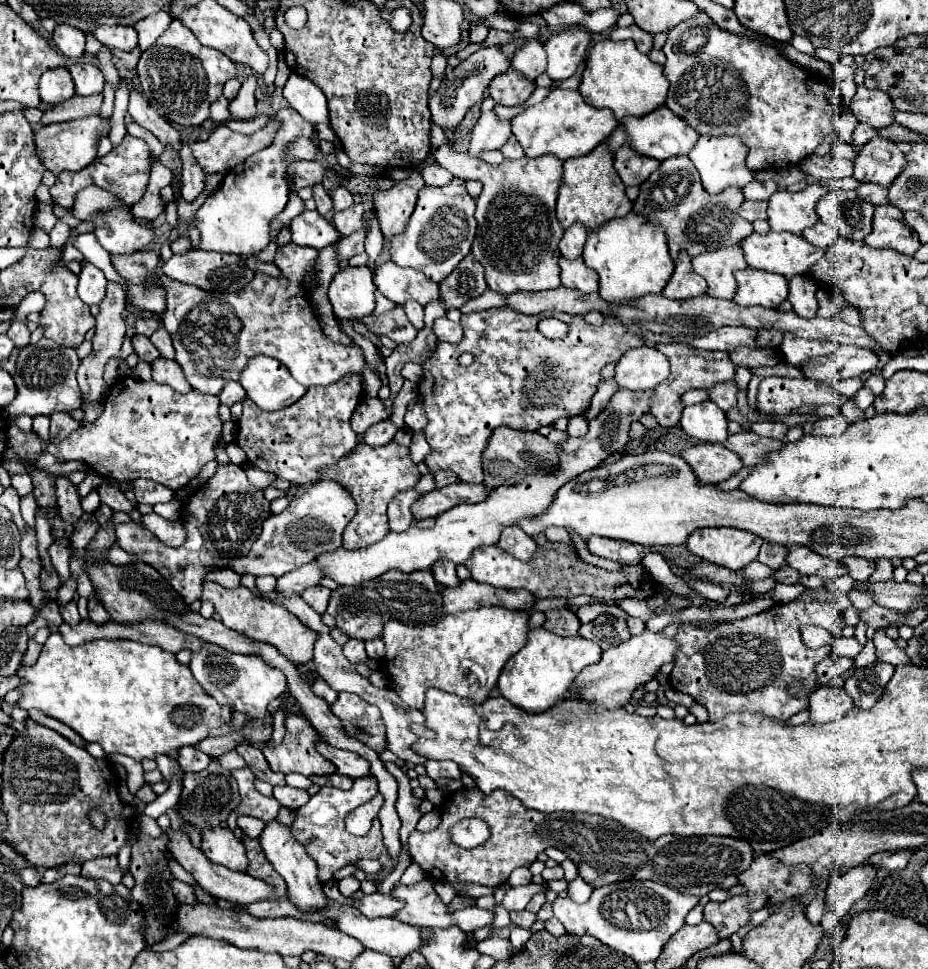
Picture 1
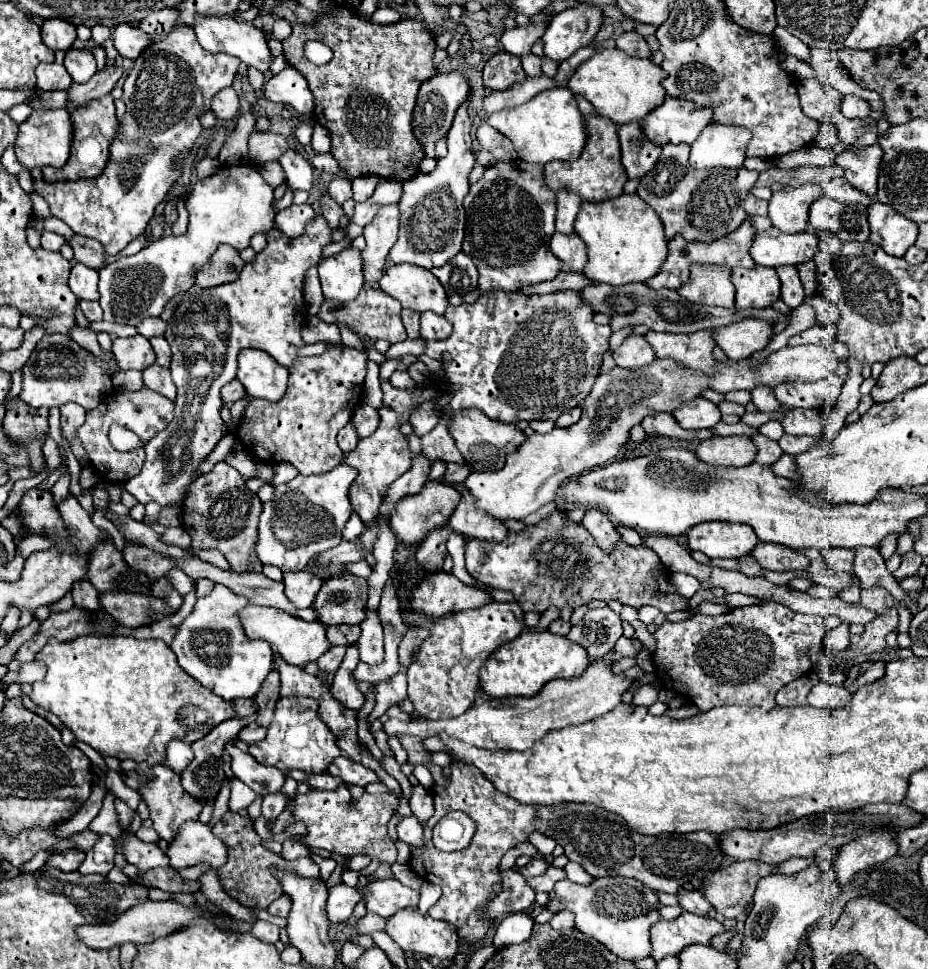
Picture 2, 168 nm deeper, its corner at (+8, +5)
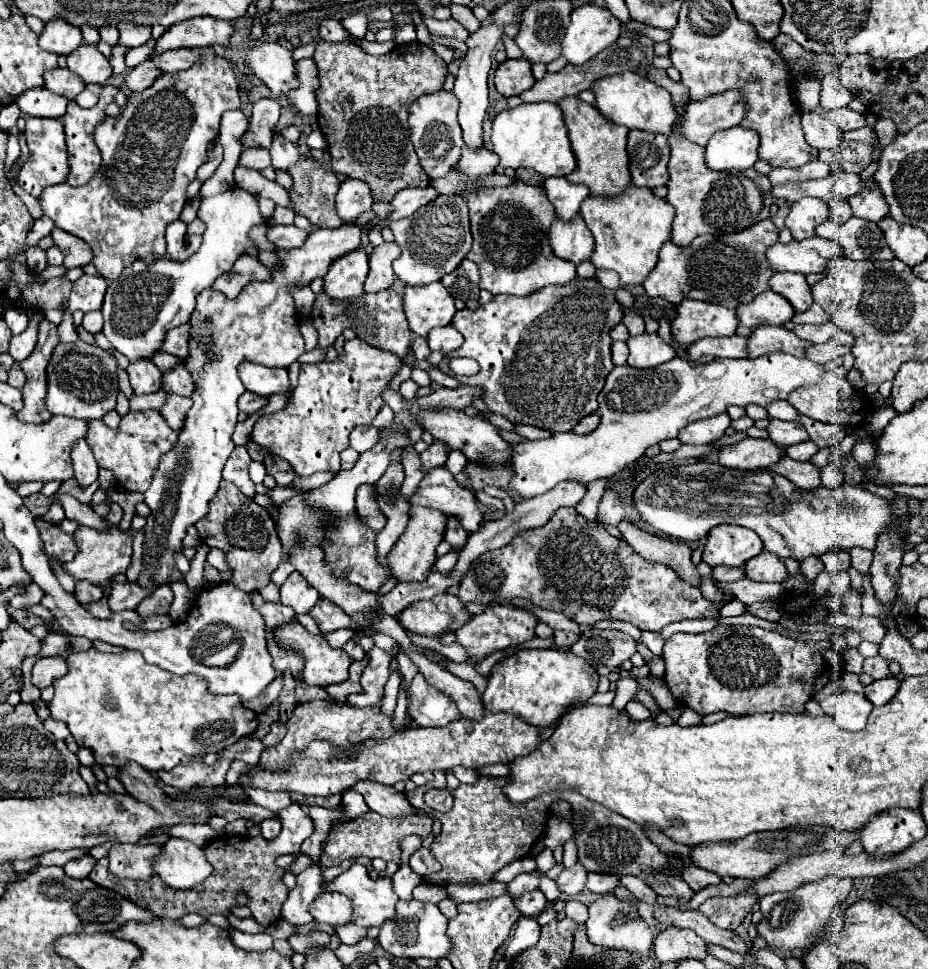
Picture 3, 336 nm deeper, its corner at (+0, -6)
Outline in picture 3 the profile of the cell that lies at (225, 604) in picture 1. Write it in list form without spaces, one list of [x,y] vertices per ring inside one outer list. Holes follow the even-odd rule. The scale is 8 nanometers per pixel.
[[[299,623],[275,629],[275,639],[291,649],[301,649],[305,655],[303,681],[307,685],[335,685],[349,679],[349,655],[343,649],[333,649],[323,635],[307,633]]]

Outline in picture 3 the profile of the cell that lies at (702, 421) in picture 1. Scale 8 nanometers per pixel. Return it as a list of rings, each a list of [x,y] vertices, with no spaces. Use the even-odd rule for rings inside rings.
[[[727,413],[709,417],[703,421],[695,421],[695,423],[689,423],[679,433],[679,441],[687,443],[687,445],[707,445],[707,443],[719,439],[729,425],[731,425],[731,417]]]

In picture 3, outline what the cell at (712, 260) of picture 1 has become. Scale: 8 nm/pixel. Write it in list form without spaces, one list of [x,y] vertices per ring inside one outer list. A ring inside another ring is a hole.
[[[685,299],[681,305],[677,305],[677,317],[671,323],[671,335],[673,343],[687,351],[699,339],[735,335],[737,325],[739,319],[733,309]]]

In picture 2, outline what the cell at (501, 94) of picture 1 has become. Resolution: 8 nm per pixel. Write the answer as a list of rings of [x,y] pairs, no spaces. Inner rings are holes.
[[[497,52],[483,68],[483,82],[489,90],[507,90],[523,78],[525,72],[521,68],[521,60],[507,52]]]

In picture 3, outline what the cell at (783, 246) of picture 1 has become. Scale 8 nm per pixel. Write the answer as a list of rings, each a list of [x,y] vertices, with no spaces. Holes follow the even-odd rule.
[[[811,237],[805,241],[791,241],[787,245],[775,243],[767,251],[767,259],[773,271],[793,271],[793,273],[823,273],[829,259],[841,257],[843,251],[837,243],[821,237]]]

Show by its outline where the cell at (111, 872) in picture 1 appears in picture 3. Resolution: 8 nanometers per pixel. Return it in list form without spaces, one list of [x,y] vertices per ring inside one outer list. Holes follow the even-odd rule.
[[[291,803],[287,809],[281,810],[278,816],[282,822],[281,835],[273,841],[265,841],[263,837],[250,837],[249,835],[221,835],[213,839],[211,843],[207,843],[203,851],[213,865],[213,873],[209,875],[209,879],[205,879],[201,885],[193,889],[173,889],[165,885],[157,875],[153,875],[147,881],[119,879],[107,869],[107,859],[97,861],[89,879],[105,889],[113,889],[119,895],[125,895],[125,899],[133,899],[133,903],[153,911],[153,915],[157,917],[175,920],[183,917],[185,913],[196,913],[204,919],[213,914],[229,915],[229,909],[235,903],[237,891],[245,891],[249,895],[249,909],[255,921],[263,927],[269,927],[279,921],[281,905],[289,893],[281,881],[283,869],[275,867],[275,859],[279,855],[300,852],[303,839],[307,839],[313,833],[311,817],[303,813],[301,805],[297,803]]]

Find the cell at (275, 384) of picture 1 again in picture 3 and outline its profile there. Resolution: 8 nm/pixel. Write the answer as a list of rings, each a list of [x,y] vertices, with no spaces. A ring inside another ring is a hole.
[[[241,361],[239,377],[241,377],[245,389],[249,389],[257,395],[263,395],[263,397],[289,391],[287,369],[283,369],[283,367],[265,367],[265,365],[255,365],[251,361]]]

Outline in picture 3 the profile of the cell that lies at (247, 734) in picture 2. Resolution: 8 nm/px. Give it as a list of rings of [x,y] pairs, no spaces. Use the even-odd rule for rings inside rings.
[[[277,721],[277,723],[271,725],[271,731],[269,731],[261,741],[263,741],[265,747],[271,747],[271,745],[279,743],[283,737],[285,737],[285,723],[279,723],[279,721]]]

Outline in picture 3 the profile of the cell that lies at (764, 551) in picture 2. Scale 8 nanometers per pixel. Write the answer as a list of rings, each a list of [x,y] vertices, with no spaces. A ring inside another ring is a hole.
[[[763,551],[745,563],[745,577],[759,583],[781,583],[787,577],[785,565],[775,555]]]

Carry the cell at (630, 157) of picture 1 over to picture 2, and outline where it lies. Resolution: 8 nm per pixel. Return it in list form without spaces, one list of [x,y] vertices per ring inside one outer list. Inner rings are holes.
[[[637,122],[621,124],[619,130],[619,142],[621,142],[621,162],[627,170],[629,180],[643,178],[659,160],[661,148],[651,144]]]

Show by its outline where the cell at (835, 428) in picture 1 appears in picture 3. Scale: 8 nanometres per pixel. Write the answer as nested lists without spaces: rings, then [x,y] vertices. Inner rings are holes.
[[[769,419],[769,427],[767,427],[769,439],[775,441],[777,445],[789,447],[801,441],[807,441],[809,435],[805,431],[805,427],[797,421],[777,421],[777,419]]]

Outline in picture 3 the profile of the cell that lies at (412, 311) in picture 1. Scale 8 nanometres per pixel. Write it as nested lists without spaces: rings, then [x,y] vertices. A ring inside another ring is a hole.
[[[415,337],[415,341],[413,341],[413,353],[415,353],[415,359],[427,359],[431,355],[427,339]]]

